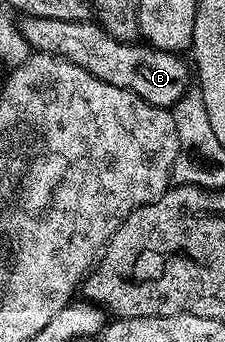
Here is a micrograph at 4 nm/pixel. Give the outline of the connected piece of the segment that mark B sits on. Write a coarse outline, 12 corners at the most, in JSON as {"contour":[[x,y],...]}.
{"contour":[[22,16],[19,32],[149,105],[192,86],[182,54],[122,43],[95,21]]}

